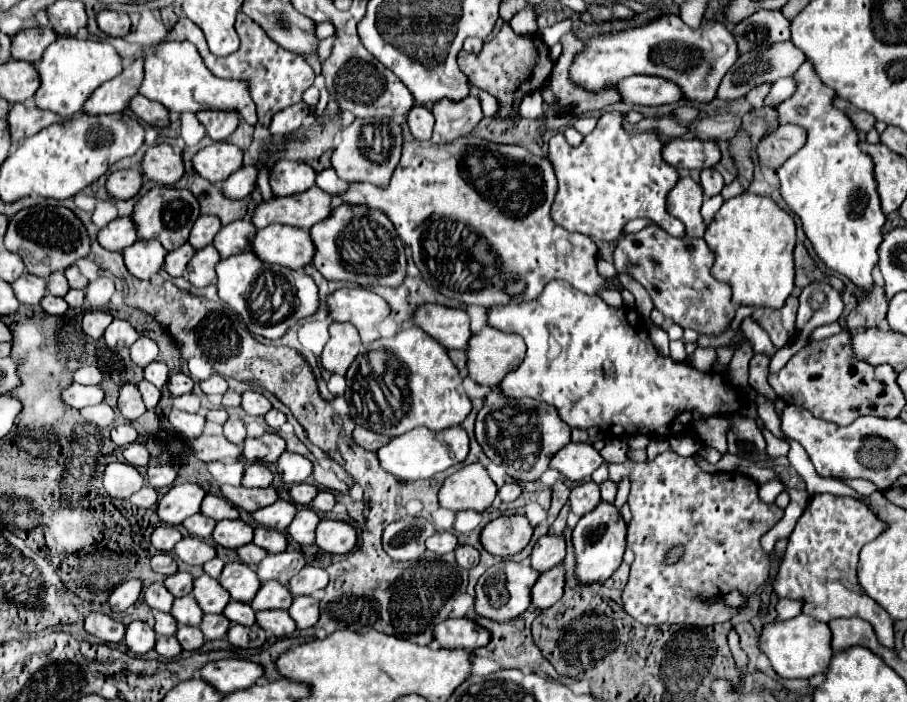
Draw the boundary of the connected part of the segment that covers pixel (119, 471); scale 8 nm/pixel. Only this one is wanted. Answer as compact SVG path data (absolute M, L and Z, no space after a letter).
M112 462L104 470L104 480L102 480L108 496L112 498L130 498L138 488L144 486L142 474L124 462Z

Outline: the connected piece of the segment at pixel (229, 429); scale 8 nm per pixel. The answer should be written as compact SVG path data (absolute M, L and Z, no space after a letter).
M228 418L226 424L224 424L224 436L226 436L230 442L234 442L234 444L240 446L240 444L244 442L244 438L246 438L246 428L244 428L242 420L238 420L238 418Z

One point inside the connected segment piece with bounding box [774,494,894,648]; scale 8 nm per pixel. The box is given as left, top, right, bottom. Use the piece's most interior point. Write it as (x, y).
(819, 568)

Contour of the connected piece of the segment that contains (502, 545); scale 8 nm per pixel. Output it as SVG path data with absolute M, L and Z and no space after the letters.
M502 516L482 528L480 544L492 556L514 556L526 548L532 526L526 516Z

